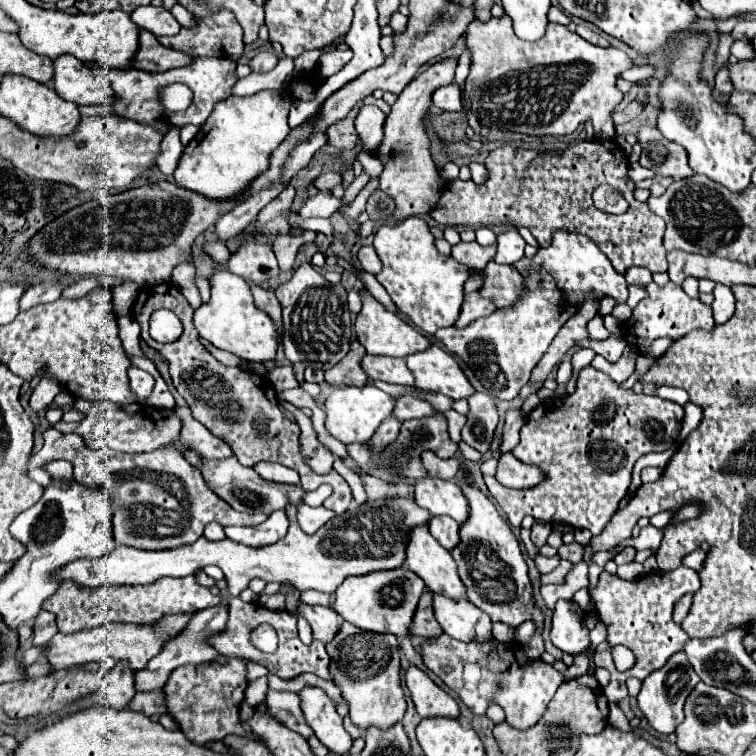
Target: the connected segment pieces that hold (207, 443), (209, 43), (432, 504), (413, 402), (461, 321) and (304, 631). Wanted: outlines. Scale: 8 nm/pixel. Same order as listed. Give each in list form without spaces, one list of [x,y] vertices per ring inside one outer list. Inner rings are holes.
[[[175,407],[175,413],[183,419],[183,429],[179,435],[179,443],[185,449],[199,453],[203,459],[227,459],[233,457],[233,449],[219,437],[215,437],[203,423],[195,421],[189,407]]]
[[[227,9],[215,11],[207,19],[197,21],[197,27],[193,29],[181,29],[179,35],[157,39],[161,45],[191,57],[229,57],[243,53],[243,29]]]
[[[423,477],[415,481],[415,503],[431,515],[449,515],[457,523],[467,519],[467,499],[453,481]]]
[[[405,395],[405,397],[397,397],[395,401],[395,409],[393,409],[393,415],[399,417],[399,421],[405,421],[405,419],[421,419],[421,417],[427,417],[427,415],[433,415],[435,409],[421,401],[421,399],[415,399],[411,395]]]
[[[469,293],[469,295],[465,295],[465,301],[463,301],[463,307],[461,307],[459,319],[455,321],[453,327],[465,329],[471,321],[475,321],[479,317],[487,317],[493,311],[495,311],[495,305],[489,299],[483,299],[479,293]]]
[[[298,615],[298,637],[301,639],[301,641],[309,645],[313,641],[313,634],[312,634],[312,629],[306,619],[301,617],[301,615]]]

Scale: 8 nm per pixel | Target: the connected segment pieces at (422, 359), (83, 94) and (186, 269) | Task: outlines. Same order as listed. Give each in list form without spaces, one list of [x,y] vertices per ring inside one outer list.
[[[435,343],[423,353],[413,353],[405,361],[419,389],[437,391],[451,399],[467,399],[471,393],[475,393],[455,357]]]
[[[55,57],[55,77],[51,87],[75,105],[105,105],[115,97],[111,83],[103,75],[95,75],[87,65],[75,57]]]
[[[183,261],[175,271],[173,271],[173,283],[179,287],[179,291],[185,295],[185,299],[191,303],[193,309],[201,305],[201,293],[199,287],[195,285],[195,273],[193,273],[193,261]]]

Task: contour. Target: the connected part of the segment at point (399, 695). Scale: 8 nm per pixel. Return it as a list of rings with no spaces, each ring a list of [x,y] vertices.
[[[341,625],[339,633],[325,647],[331,657],[331,679],[339,685],[341,697],[349,705],[349,717],[361,735],[371,727],[385,731],[403,719],[405,699],[399,683],[399,643],[395,635],[359,631],[353,625]]]

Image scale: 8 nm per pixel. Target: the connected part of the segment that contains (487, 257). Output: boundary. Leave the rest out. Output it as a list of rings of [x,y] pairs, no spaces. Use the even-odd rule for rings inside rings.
[[[477,241],[473,243],[457,243],[453,247],[451,257],[463,265],[467,265],[469,269],[483,269],[483,265],[487,265],[487,261],[491,261],[495,257],[495,245],[493,247],[481,247]]]

